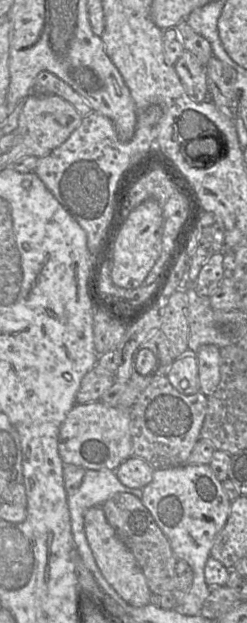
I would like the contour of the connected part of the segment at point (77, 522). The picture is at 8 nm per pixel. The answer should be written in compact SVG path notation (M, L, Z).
M86 470L79 489L74 494L68 496L67 502L74 546L85 566L91 572L92 570L88 567L80 549L82 547L82 537L84 537L85 543L91 551L84 529L86 511L94 506L101 506L118 493L129 493L141 498L142 492L141 488L128 488L124 486L117 478L115 470Z

